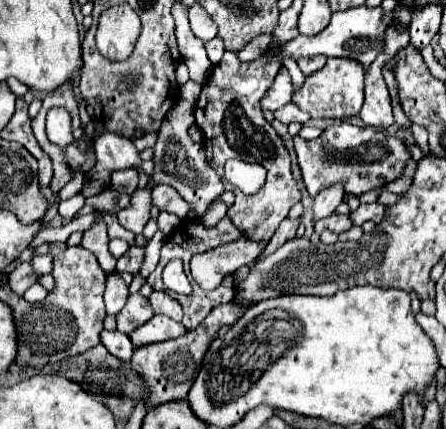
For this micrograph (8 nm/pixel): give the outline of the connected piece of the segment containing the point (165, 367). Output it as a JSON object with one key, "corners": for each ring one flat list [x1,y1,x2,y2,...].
{"corners":[[235,301,217,305,195,331,189,331,183,337,177,337,171,341,151,343,151,345,145,345,143,349,135,349,133,357,131,357,131,367,137,373,141,373,141,377,145,379,145,385,149,389,149,395,147,395,149,401,153,405,159,405,159,403,173,401,173,399,185,399,195,381,195,373,199,373,201,361,203,361,211,341,215,339,215,331,223,325,231,325,231,323,239,321,239,317,243,317,245,311,247,311,247,305,239,305]]}

